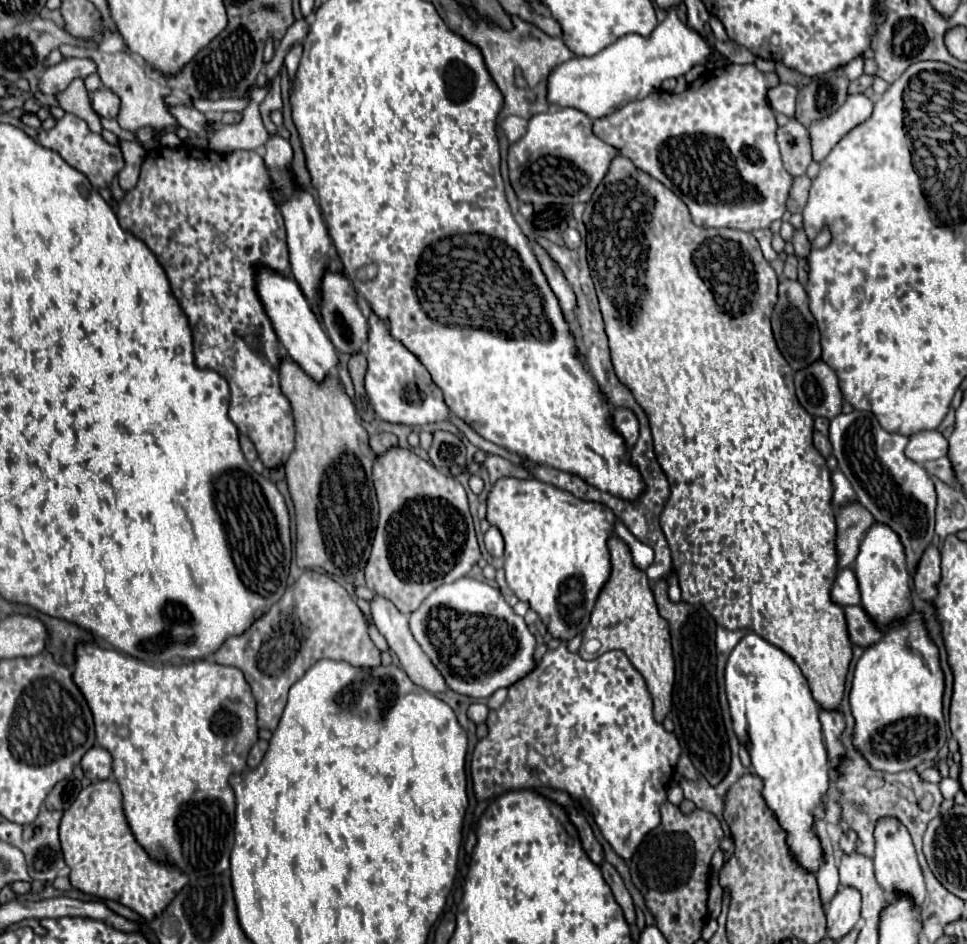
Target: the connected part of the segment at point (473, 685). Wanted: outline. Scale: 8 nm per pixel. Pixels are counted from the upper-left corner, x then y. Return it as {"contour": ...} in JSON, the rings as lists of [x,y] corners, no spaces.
{"contour":[[[459,578],[451,584],[439,586],[435,592],[431,592],[417,612],[409,618],[411,632],[423,652],[431,658],[431,662],[437,666],[437,670],[445,676],[447,686],[461,694],[461,696],[473,696],[473,698],[487,698],[499,688],[507,688],[527,676],[533,662],[535,652],[535,638],[529,632],[525,620],[513,612],[513,608],[503,600],[501,592],[485,582],[479,582],[475,578]]]}

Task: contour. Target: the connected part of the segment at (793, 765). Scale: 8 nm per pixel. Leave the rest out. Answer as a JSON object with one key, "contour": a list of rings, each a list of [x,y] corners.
{"contour":[[[747,632],[733,648],[725,668],[725,692],[731,710],[731,722],[739,744],[747,748],[755,774],[763,780],[763,798],[767,808],[775,814],[779,826],[787,832],[787,846],[797,862],[809,874],[817,874],[823,862],[823,848],[819,836],[813,832],[817,812],[825,812],[825,796],[829,788],[829,758],[823,744],[823,730],[819,724],[819,706],[811,696],[809,684],[801,668],[777,646],[769,644],[755,632]]]}

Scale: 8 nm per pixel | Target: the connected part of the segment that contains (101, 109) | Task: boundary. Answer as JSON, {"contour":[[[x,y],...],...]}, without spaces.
{"contour":[[[99,88],[91,94],[91,106],[101,118],[117,118],[121,108],[121,98],[109,88]]]}

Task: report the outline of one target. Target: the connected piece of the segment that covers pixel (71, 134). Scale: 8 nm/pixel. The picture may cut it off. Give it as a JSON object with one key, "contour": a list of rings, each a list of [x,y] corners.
{"contour":[[[65,114],[61,120],[57,120],[57,124],[51,130],[39,130],[37,142],[49,150],[55,150],[67,164],[83,172],[95,188],[109,188],[113,178],[123,168],[123,156],[119,146],[105,142],[101,134],[93,134],[87,122],[77,118],[75,114]]]}

